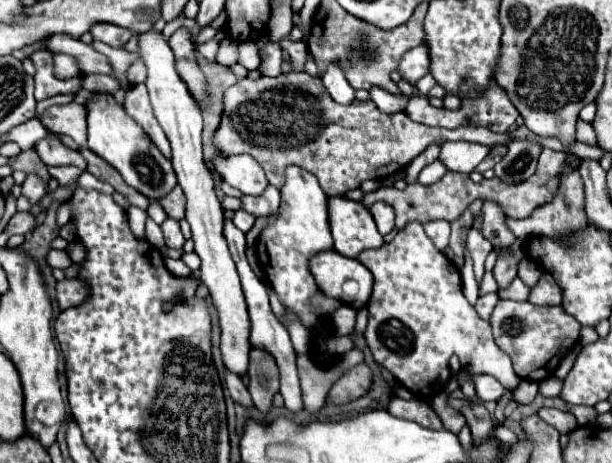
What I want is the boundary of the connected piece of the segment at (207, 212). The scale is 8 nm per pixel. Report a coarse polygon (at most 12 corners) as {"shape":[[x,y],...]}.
{"shape":[[139,35],[147,91],[171,143],[225,367],[245,375],[251,323],[203,161],[201,109],[169,43]]}

